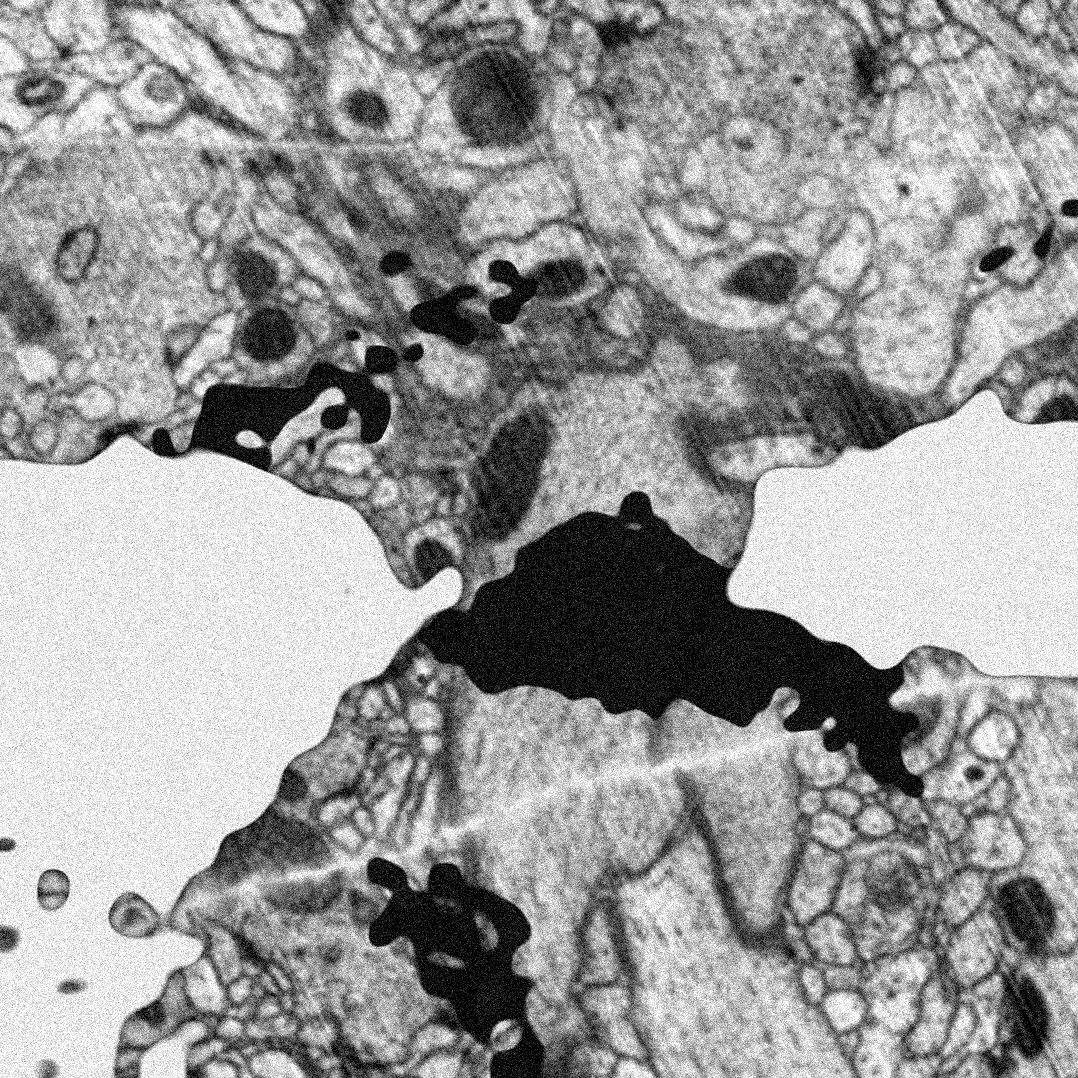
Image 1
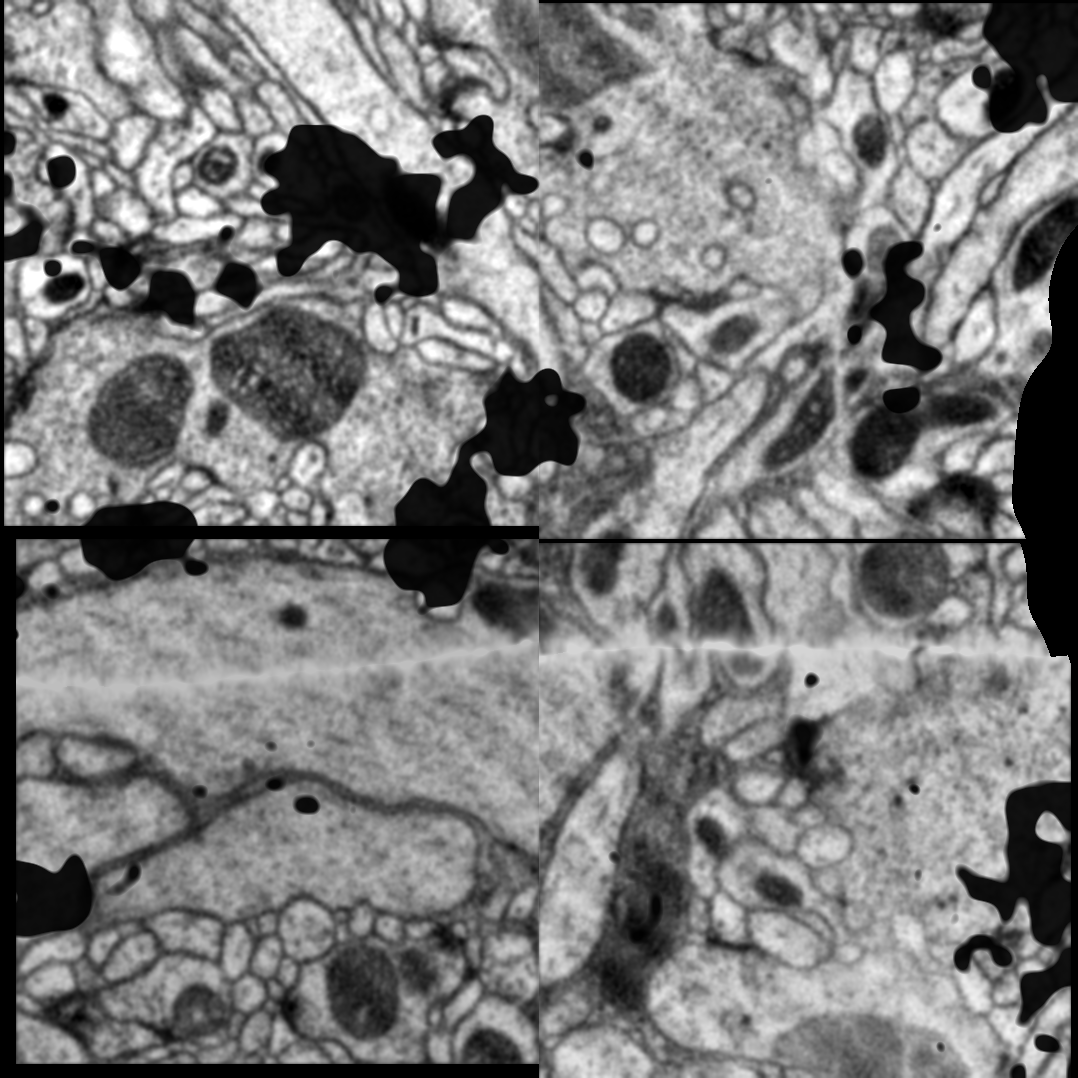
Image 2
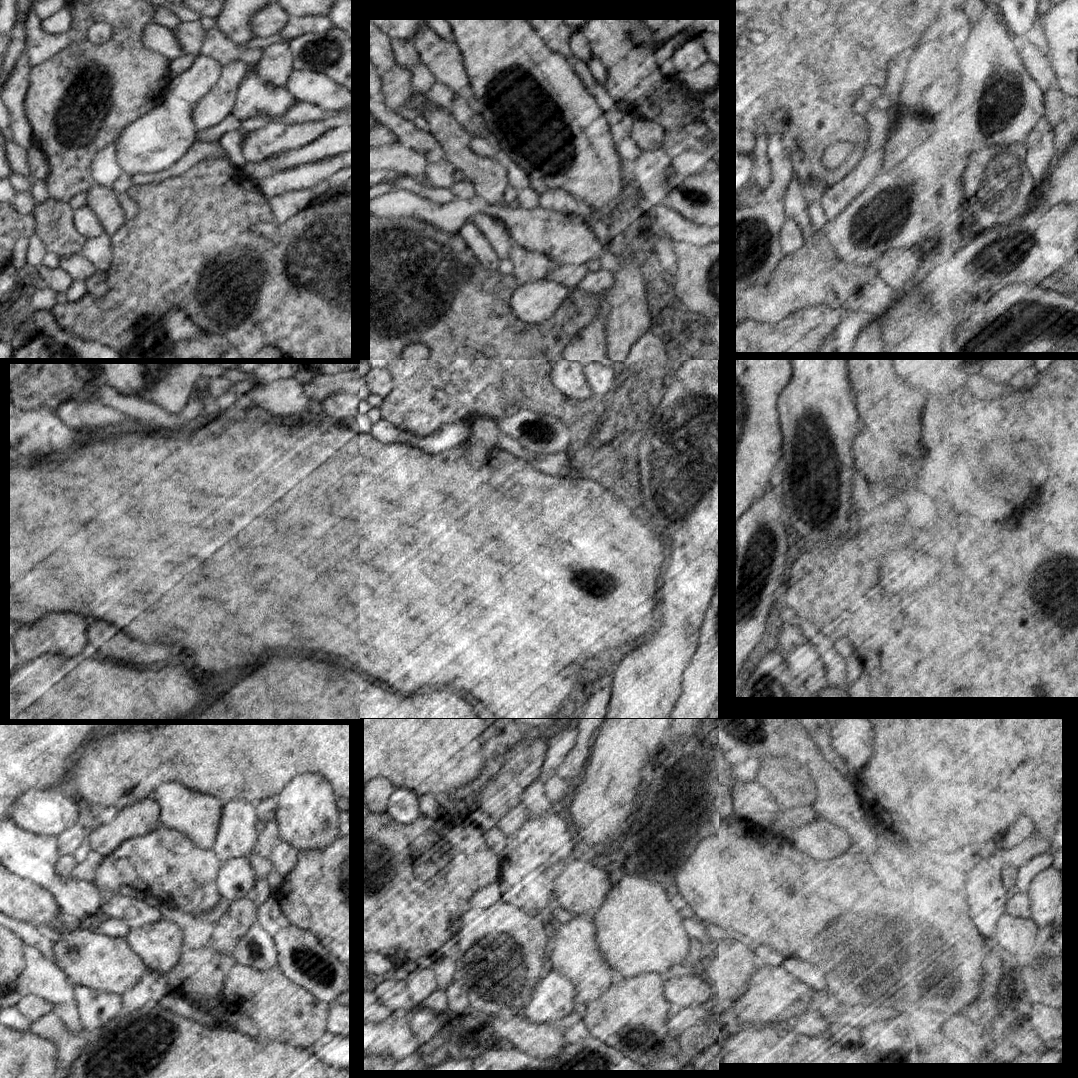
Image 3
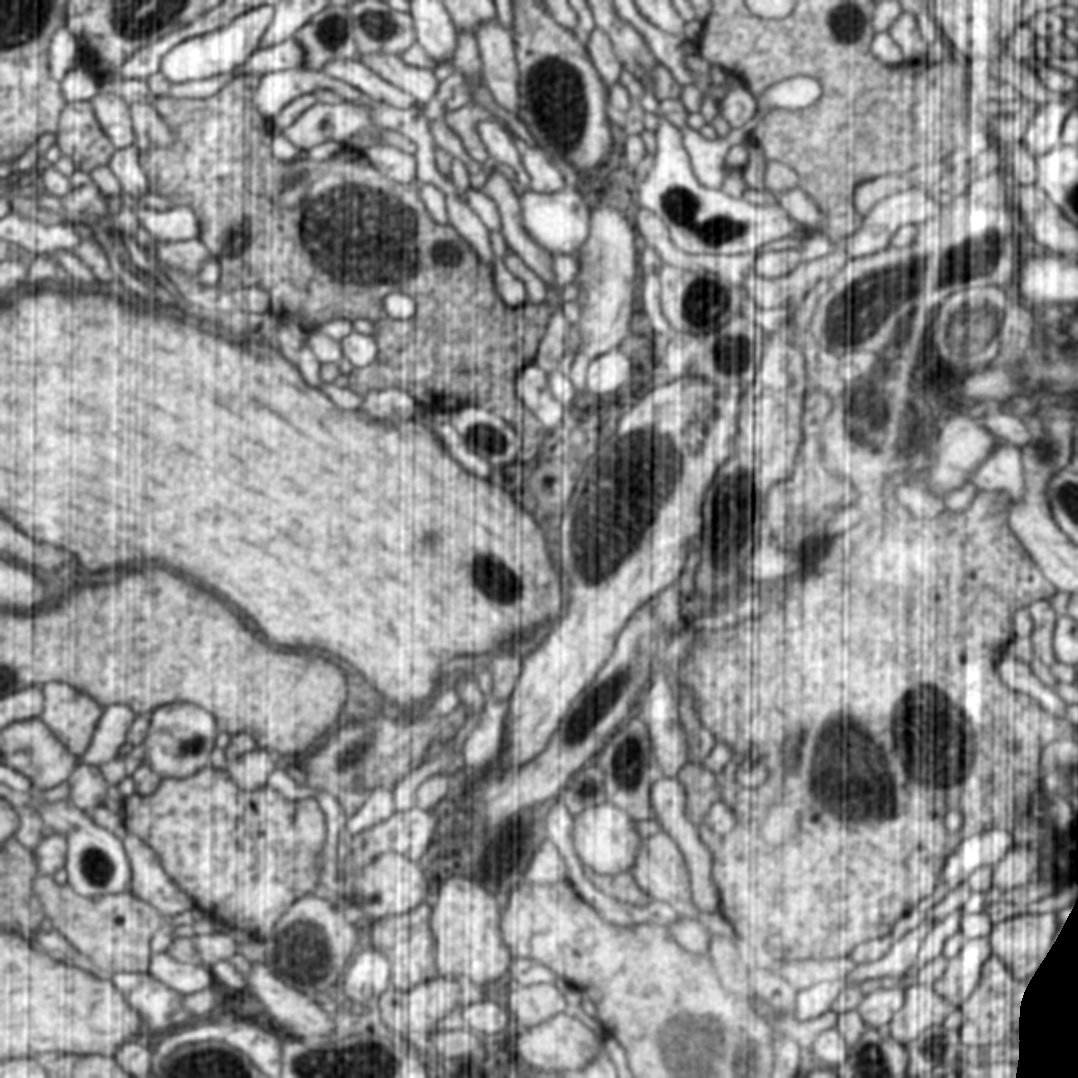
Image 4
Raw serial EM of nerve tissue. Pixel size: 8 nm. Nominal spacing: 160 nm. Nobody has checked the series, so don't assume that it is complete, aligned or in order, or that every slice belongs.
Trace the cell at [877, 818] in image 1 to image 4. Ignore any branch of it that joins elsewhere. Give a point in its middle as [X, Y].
[88, 788]

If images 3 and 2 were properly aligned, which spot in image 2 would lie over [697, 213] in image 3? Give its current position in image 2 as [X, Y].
[587, 298]

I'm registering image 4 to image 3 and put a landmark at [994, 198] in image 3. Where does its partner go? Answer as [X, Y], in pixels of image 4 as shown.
[967, 325]

